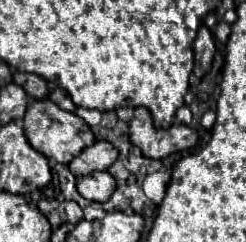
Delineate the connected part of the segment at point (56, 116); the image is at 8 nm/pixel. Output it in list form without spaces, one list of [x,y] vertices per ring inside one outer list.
[[[35,100],[29,104],[29,110],[25,114],[25,136],[29,140],[29,144],[41,152],[47,158],[57,160],[59,164],[69,164],[83,148],[91,146],[95,142],[95,136],[91,132],[91,128],[77,116],[71,112],[61,110],[55,102],[51,100]]]

